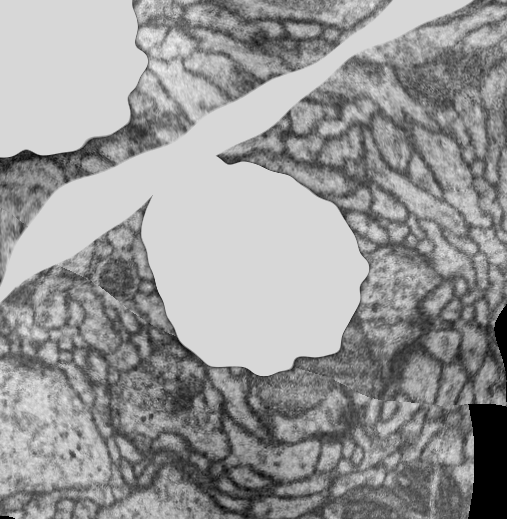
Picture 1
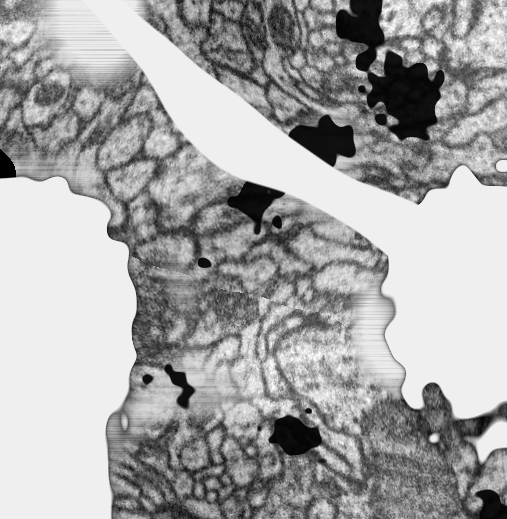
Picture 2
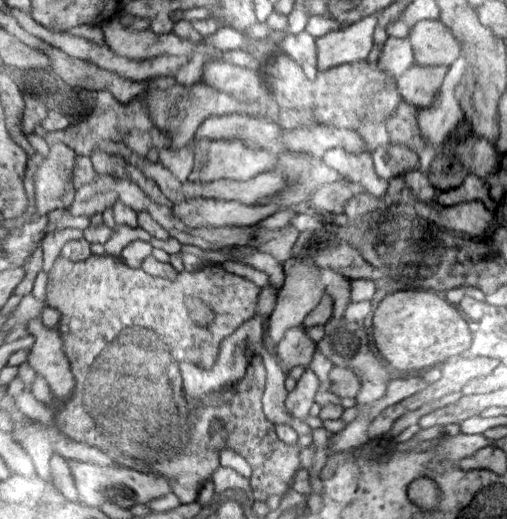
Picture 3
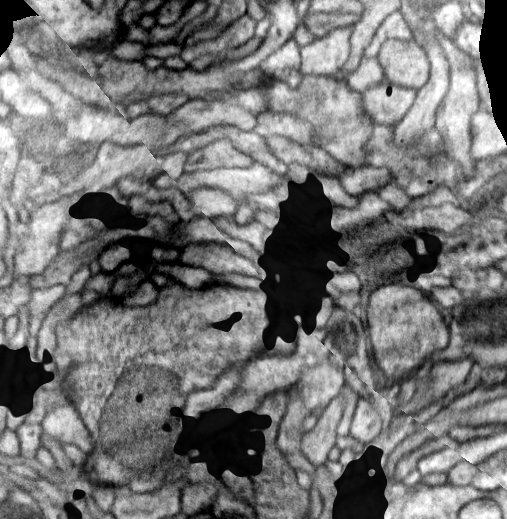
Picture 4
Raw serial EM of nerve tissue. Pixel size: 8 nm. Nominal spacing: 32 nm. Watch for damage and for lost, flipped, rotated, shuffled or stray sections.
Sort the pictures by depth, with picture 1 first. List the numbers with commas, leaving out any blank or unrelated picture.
1, 4, 2, 3

